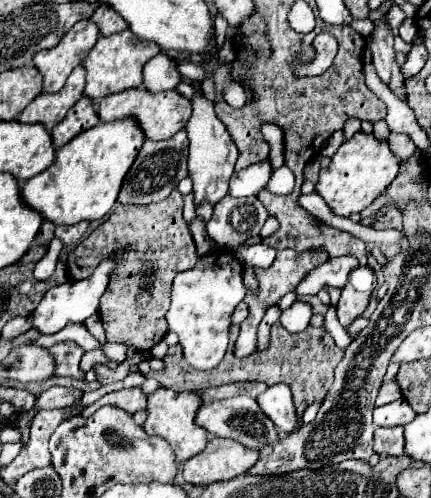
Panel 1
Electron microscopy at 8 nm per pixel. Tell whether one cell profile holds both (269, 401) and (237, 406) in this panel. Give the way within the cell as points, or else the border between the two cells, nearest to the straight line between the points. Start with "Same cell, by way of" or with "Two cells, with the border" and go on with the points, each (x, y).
Two cells, with the border (257, 399), (260, 409), (273, 421), (281, 436)

